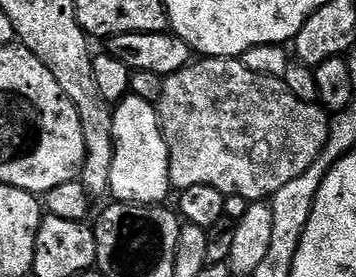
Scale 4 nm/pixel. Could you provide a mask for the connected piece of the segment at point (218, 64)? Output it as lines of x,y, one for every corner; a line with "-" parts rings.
199,58
187,65
179,72
172,76
166,77
161,90
161,98
157,101
159,110
159,125
163,131
163,137
169,150
169,178
171,187
175,190
182,190
191,186
211,186
214,190
223,192
224,196
240,196
249,202
263,202
277,194
281,186
286,186
288,182
293,182
293,178
301,178
309,166
323,153
323,147
327,144
327,139
331,133
332,117
322,104
316,102
310,104
297,94
293,94
283,84
282,80
274,80
261,74
253,74
243,65
242,59
239,58

